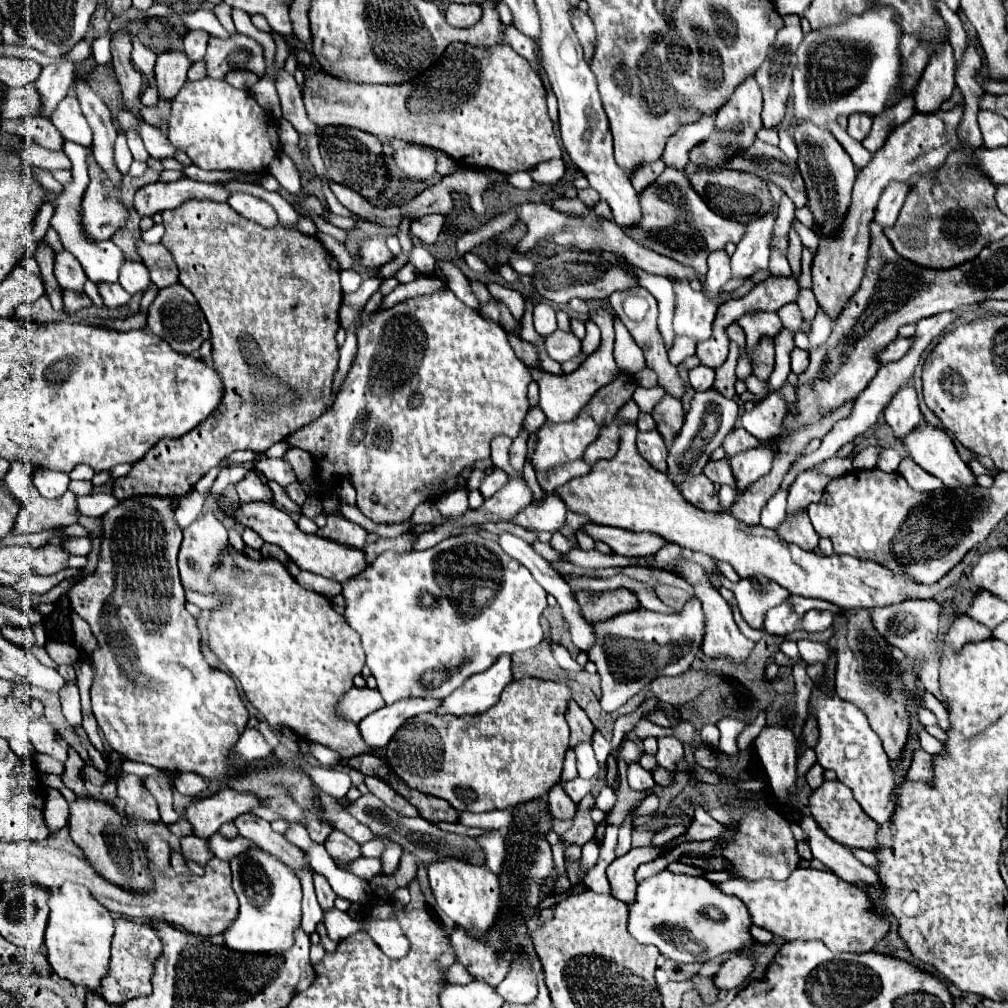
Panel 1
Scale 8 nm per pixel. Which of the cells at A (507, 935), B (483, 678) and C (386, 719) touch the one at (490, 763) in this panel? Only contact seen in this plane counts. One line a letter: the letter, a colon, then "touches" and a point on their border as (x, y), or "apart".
A: touches (524, 803)
B: touches (474, 714)
C: touches (403, 722)

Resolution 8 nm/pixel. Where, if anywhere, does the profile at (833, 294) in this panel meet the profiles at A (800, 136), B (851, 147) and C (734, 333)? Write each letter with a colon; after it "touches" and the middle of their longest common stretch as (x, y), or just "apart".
A: touches (847, 208)
B: touches (867, 164)
C: apart

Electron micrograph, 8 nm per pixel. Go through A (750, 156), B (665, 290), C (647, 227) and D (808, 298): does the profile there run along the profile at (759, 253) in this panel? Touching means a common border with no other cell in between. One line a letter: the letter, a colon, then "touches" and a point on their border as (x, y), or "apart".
A: touches (779, 187)
B: apart
C: touches (742, 235)
D: apart

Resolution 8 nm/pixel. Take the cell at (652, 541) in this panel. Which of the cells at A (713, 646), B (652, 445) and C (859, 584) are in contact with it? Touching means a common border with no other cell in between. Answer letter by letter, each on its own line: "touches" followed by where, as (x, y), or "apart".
A: touches (660, 549)
B: apart
C: touches (631, 530)

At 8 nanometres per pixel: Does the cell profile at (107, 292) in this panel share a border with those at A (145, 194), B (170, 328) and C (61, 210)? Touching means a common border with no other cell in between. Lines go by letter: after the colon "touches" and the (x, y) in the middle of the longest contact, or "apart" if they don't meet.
A: apart
B: apart
C: touches (107, 281)

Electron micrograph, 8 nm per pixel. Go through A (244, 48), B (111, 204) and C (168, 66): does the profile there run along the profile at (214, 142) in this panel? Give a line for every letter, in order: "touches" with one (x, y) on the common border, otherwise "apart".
A: touches (215, 78)
B: apart
C: touches (179, 90)

